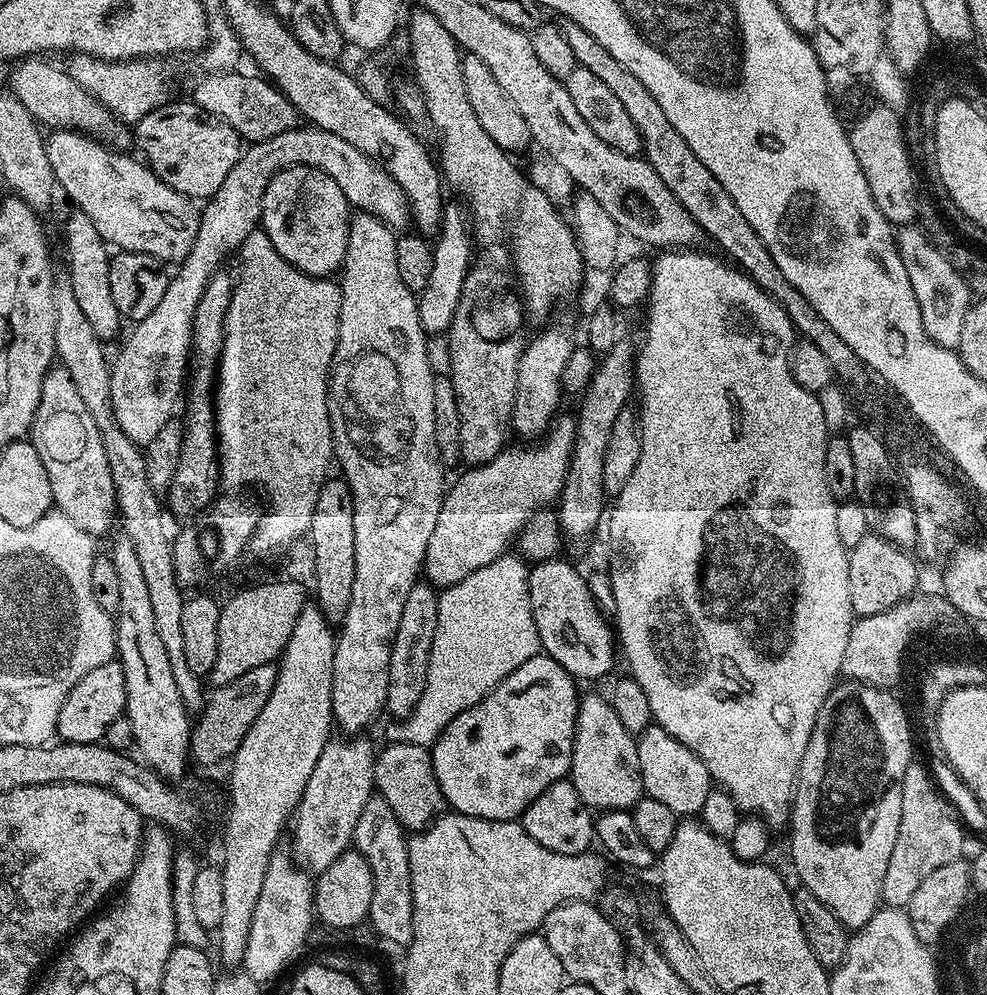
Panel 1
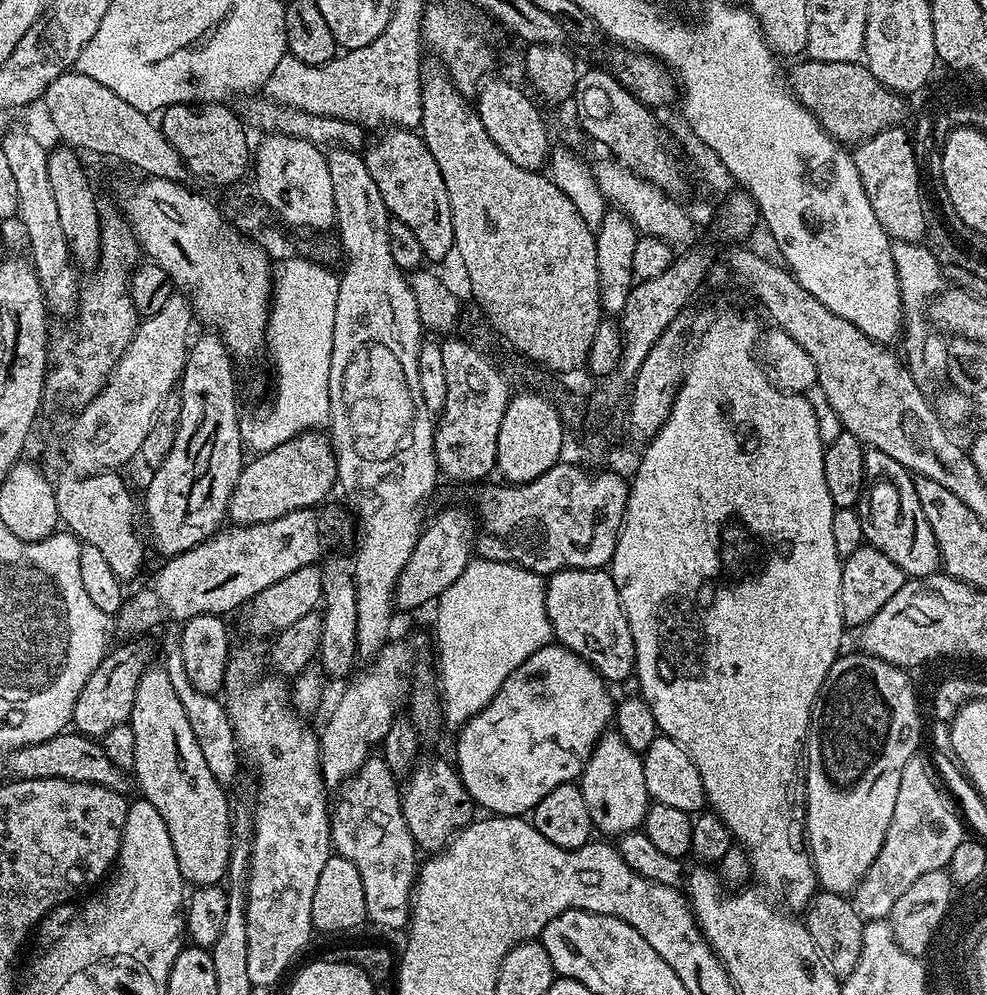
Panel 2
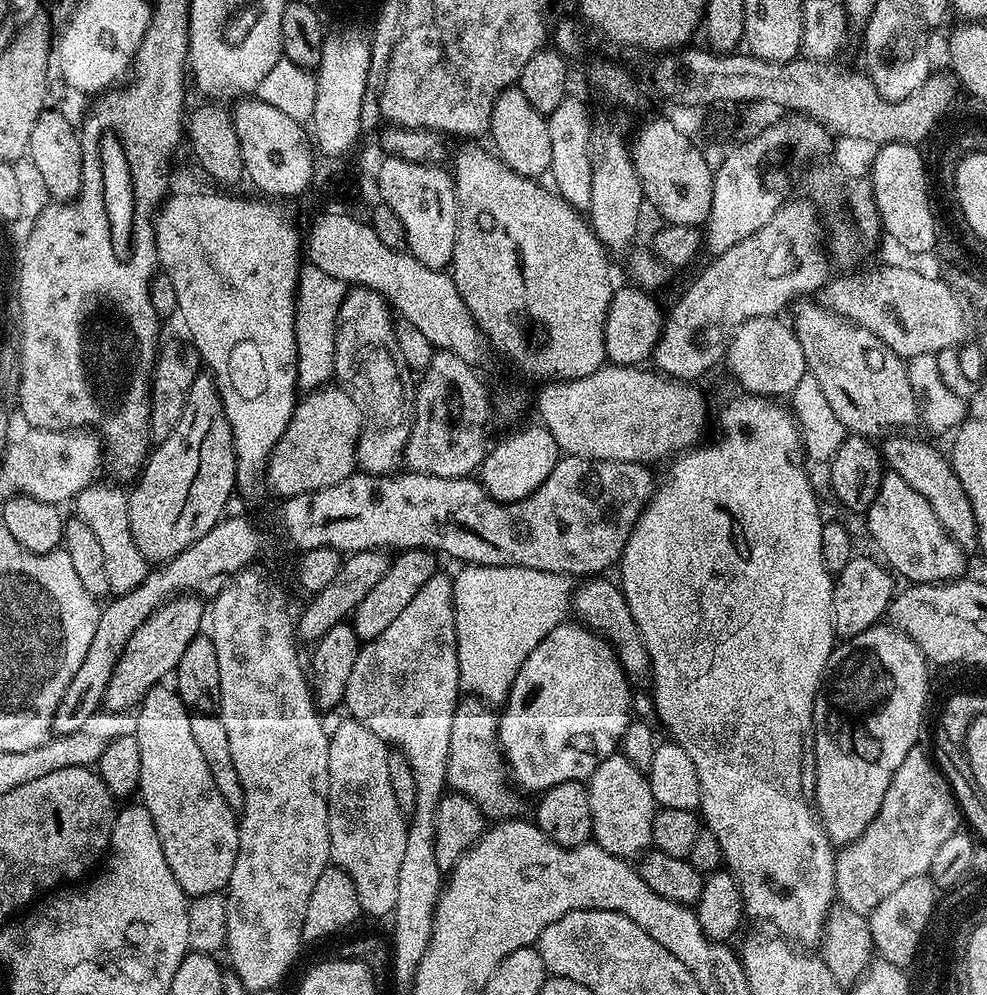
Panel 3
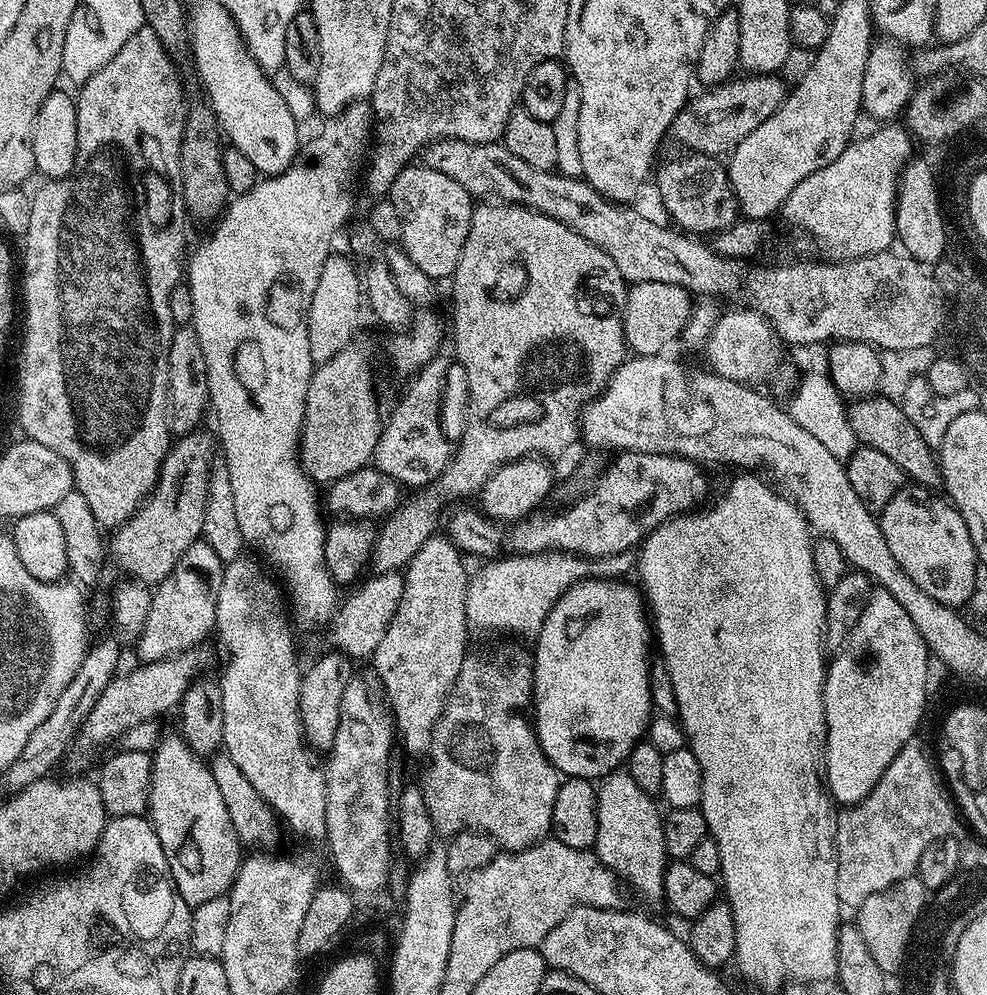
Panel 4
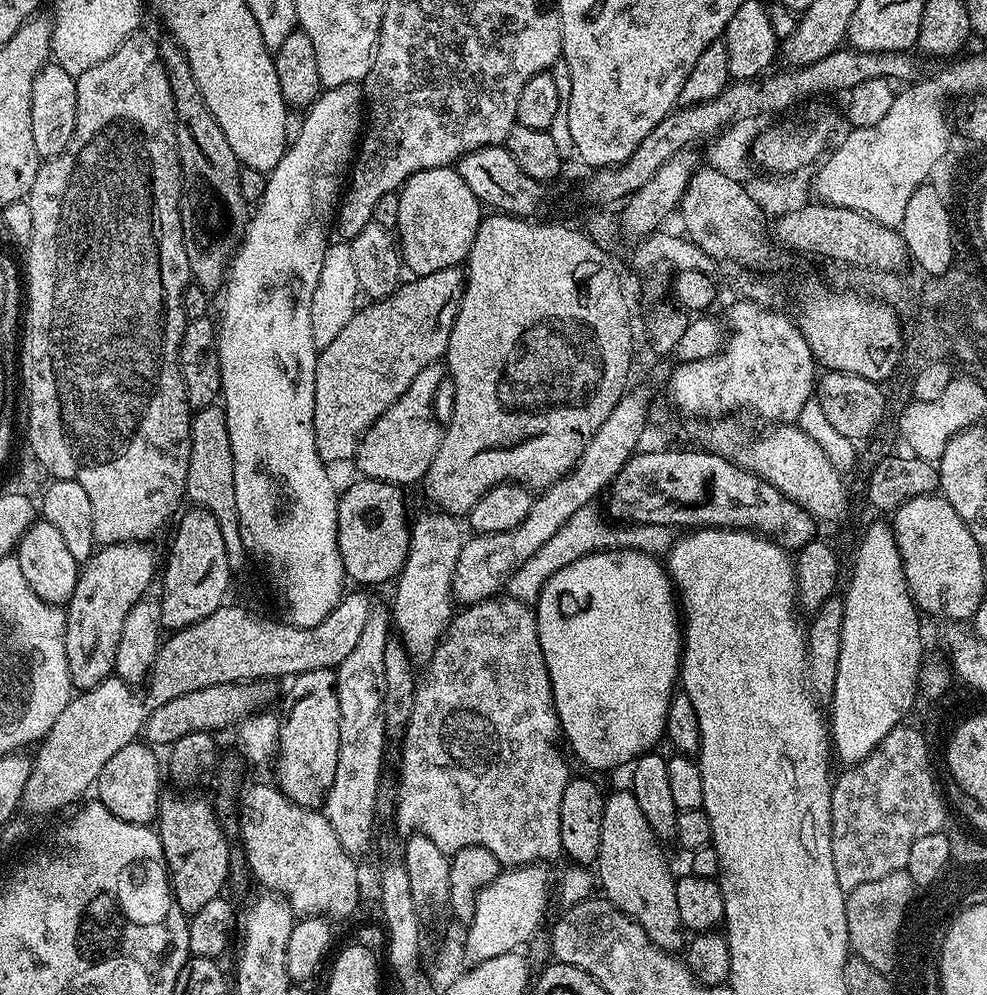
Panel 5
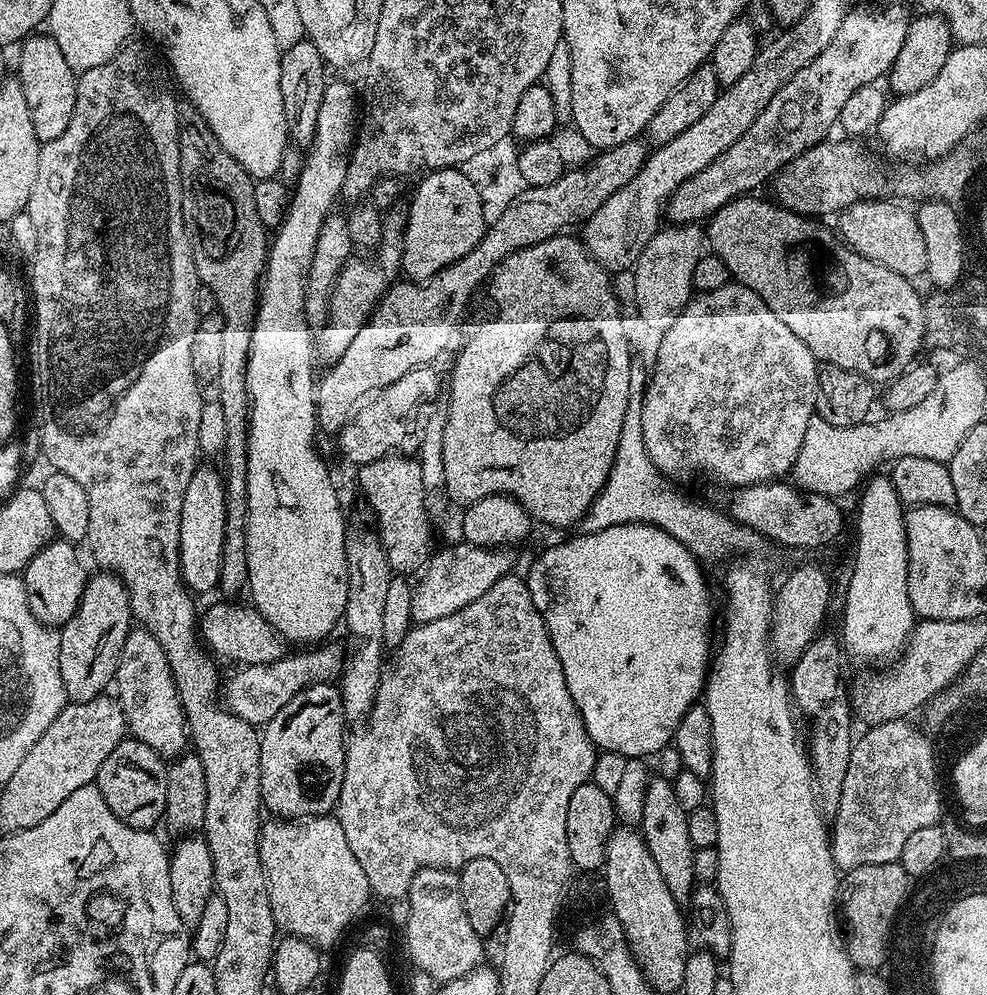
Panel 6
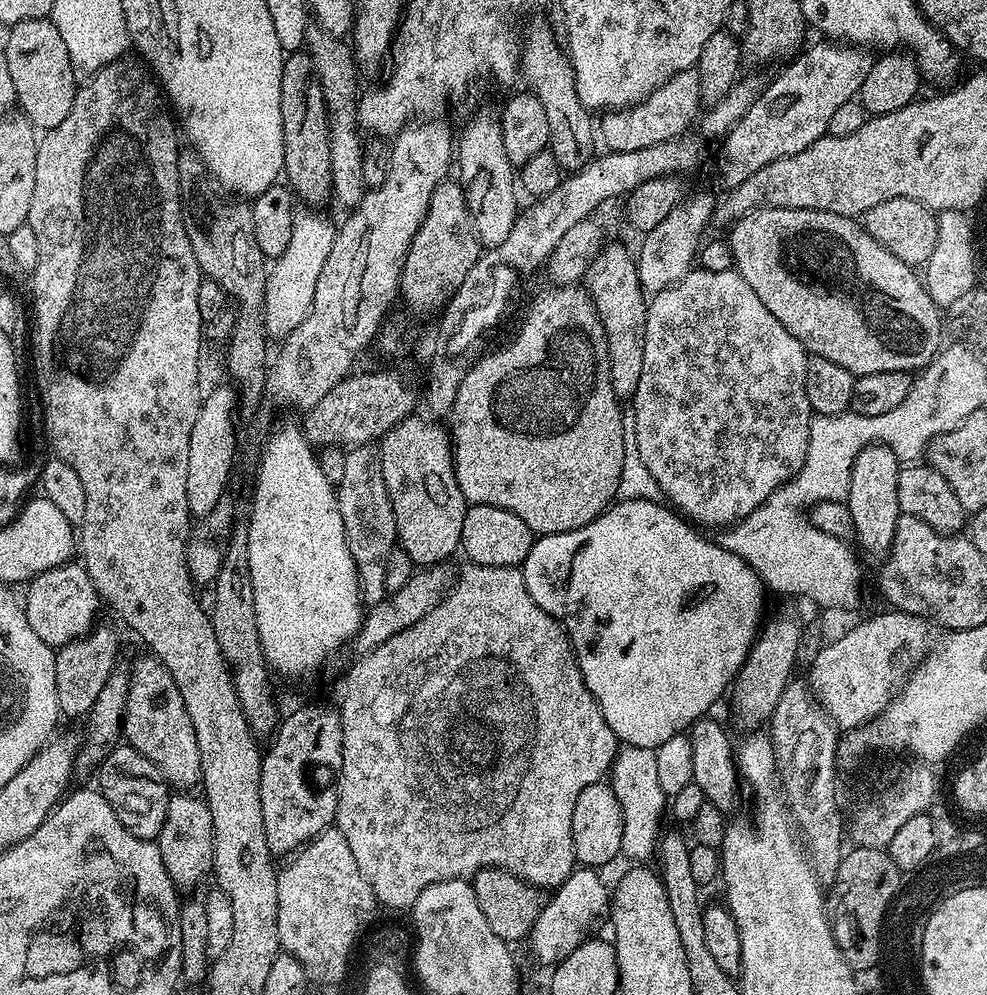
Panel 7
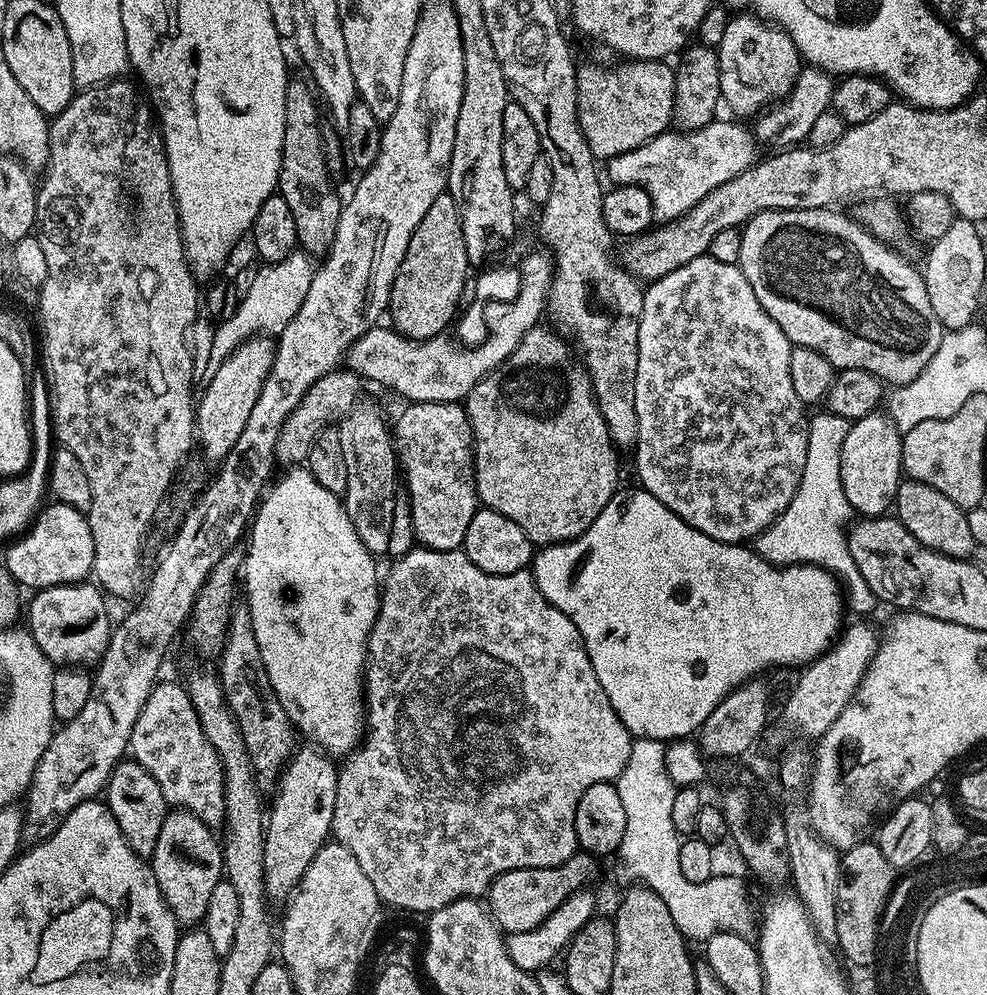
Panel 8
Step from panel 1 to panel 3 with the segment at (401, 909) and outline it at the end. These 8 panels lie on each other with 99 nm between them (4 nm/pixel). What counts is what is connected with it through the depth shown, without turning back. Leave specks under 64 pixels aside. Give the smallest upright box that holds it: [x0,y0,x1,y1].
[328,718,409,917]

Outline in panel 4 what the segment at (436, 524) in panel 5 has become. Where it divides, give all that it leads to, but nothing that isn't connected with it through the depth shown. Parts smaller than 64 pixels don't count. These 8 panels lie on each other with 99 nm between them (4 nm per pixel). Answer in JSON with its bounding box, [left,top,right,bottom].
[370,535,470,754]

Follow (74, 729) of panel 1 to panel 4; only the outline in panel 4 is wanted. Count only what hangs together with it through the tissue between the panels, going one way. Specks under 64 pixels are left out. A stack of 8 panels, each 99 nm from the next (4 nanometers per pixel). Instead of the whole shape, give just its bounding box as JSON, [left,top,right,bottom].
[134,538,224,663]

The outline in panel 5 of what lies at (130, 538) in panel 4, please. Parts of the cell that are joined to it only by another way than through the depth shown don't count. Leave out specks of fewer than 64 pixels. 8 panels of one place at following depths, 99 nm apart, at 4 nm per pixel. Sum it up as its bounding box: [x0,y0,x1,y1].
[64,540,158,690]

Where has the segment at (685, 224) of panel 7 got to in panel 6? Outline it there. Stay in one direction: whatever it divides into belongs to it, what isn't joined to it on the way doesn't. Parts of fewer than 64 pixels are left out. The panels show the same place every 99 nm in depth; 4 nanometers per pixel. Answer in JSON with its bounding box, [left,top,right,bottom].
[631,224,706,330]

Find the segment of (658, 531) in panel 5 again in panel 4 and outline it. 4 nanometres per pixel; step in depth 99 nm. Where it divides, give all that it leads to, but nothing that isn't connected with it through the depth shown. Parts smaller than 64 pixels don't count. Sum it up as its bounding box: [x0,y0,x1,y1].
[465,552,614,638]

